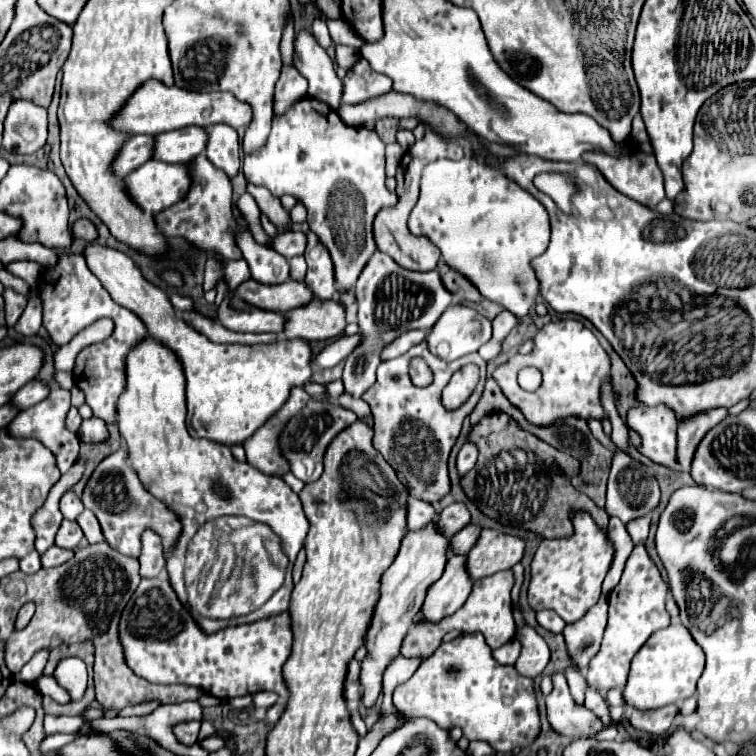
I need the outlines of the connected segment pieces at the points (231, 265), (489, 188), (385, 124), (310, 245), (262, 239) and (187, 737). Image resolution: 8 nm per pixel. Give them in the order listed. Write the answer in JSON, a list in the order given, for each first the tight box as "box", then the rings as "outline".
[{"box":[225,259,251,287],"outline":[[[239,259],[239,261],[227,261],[225,265],[225,275],[227,275],[227,283],[231,283],[231,287],[239,287],[243,281],[251,279],[251,273],[249,273],[249,267],[247,267],[247,261],[245,259]]]},{"box":[407,159,549,317],"outline":[[[437,159],[429,163],[423,169],[419,201],[413,207],[407,225],[413,235],[431,239],[431,243],[439,247],[443,261],[467,277],[479,289],[483,299],[501,303],[515,317],[527,315],[535,305],[539,295],[539,279],[531,267],[531,261],[549,245],[549,215],[531,193],[499,174],[497,169],[485,165],[477,167],[473,159]]]},{"box":[377,117,415,143],"outline":[[[383,117],[377,121],[377,133],[385,143],[395,143],[395,133],[399,129],[415,129],[415,117],[407,117],[407,119]]]},{"box":[305,231,337,299],"outline":[[[307,231],[305,259],[309,265],[305,283],[311,287],[311,291],[315,291],[315,297],[331,299],[337,293],[333,261],[327,247],[319,241],[319,237],[313,231]]]},{"box":[237,193,269,245],"outline":[[[243,193],[239,197],[239,201],[237,201],[237,207],[239,207],[245,223],[247,223],[250,231],[253,233],[255,241],[259,244],[267,245],[269,240],[262,228],[260,222],[261,212],[257,203],[255,203],[255,199],[249,193]]]},{"box":[173,721,201,745],"outline":[[[197,721],[177,723],[177,725],[173,725],[173,733],[175,733],[175,737],[177,737],[179,743],[183,743],[183,745],[193,745],[193,743],[197,741],[199,727],[201,727],[201,723],[197,723]]]}]

